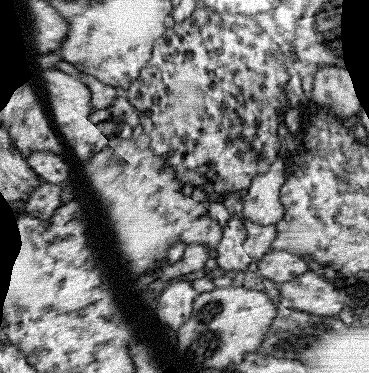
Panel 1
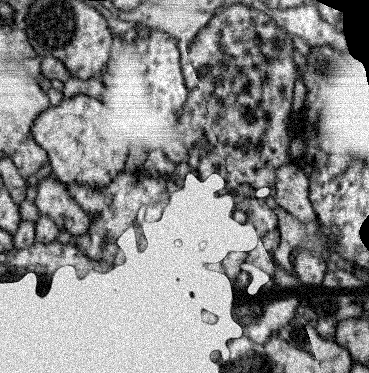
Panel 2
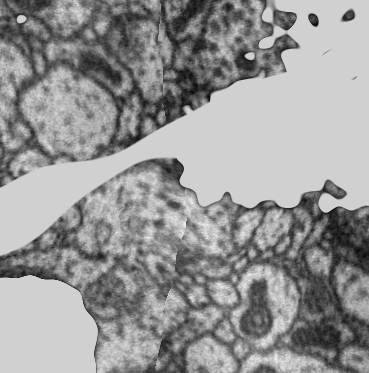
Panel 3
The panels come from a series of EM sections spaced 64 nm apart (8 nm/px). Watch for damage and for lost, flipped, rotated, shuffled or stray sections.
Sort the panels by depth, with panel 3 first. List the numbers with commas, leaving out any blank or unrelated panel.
3, 2, 1

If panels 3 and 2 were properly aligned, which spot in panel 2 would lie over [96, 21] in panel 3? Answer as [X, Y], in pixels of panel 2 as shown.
[111, 55]

